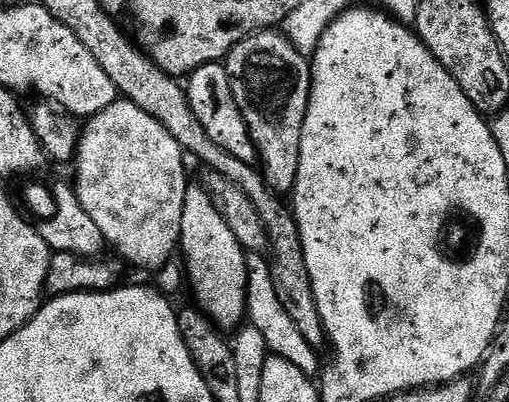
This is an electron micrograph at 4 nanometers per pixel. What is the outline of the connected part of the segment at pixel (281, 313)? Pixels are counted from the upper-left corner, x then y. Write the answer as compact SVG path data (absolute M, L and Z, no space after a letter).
M251 251L246 256L246 267L249 272L249 284L246 289L247 317L249 323L264 335L264 340L270 348L271 355L288 360L295 364L305 375L317 377L322 368L322 363L317 356L317 349L308 344L296 324L290 319L280 300L277 299L275 284L272 283L272 274L269 259L259 251Z

